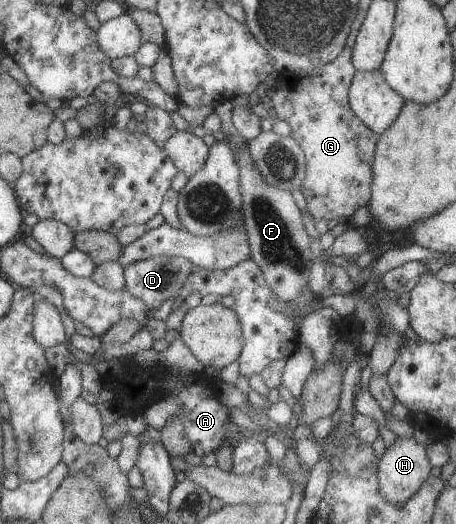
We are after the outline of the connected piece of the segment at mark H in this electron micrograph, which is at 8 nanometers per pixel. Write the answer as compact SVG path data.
M398 436L387 448L377 463L377 482L380 495L390 503L402 505L420 489L429 476L431 465L426 445L418 443L413 436Z

